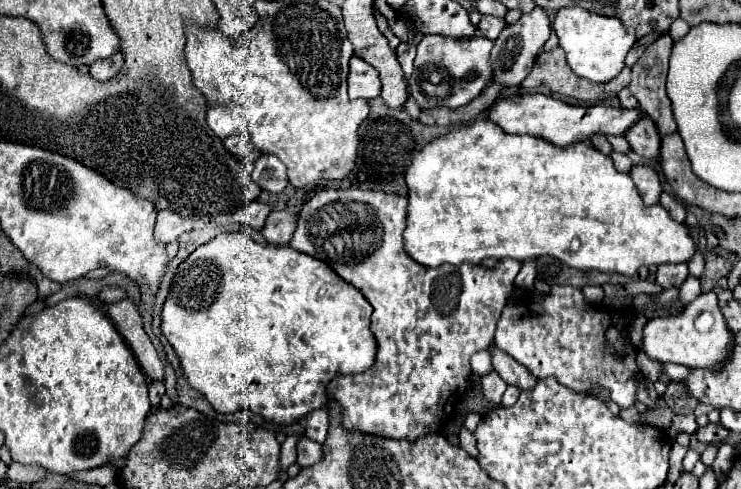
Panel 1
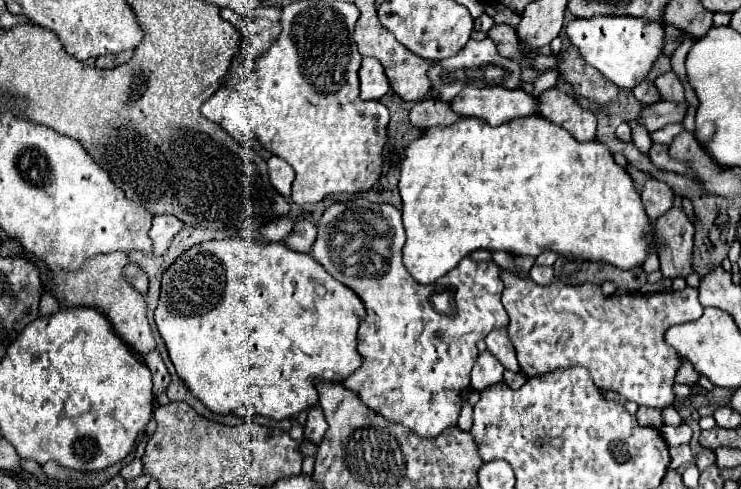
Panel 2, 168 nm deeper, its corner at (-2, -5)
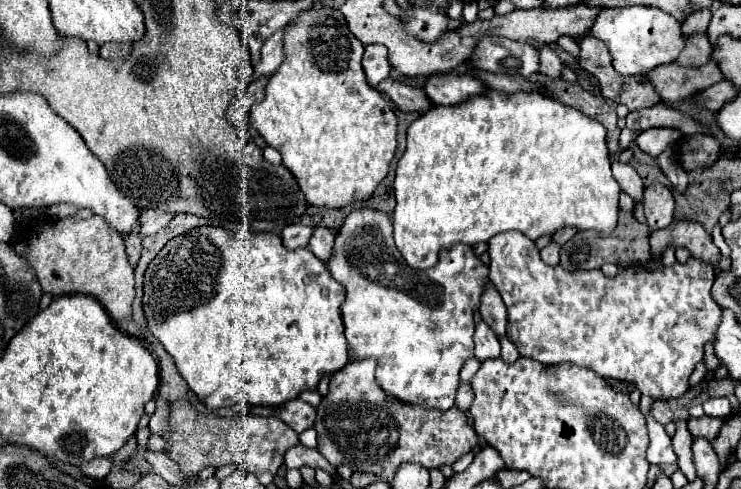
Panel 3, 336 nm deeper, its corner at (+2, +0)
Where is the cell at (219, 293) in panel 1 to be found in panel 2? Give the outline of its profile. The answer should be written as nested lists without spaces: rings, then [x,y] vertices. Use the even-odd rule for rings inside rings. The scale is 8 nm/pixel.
[[[229,237],[221,241],[203,241],[193,247],[189,247],[185,253],[177,257],[173,265],[169,265],[161,279],[161,297],[159,305],[155,309],[155,323],[161,339],[167,345],[169,357],[179,373],[179,377],[185,381],[189,391],[213,413],[227,415],[238,414],[245,419],[253,415],[271,417],[271,419],[289,419],[299,415],[301,411],[313,407],[317,403],[317,387],[315,379],[323,381],[343,381],[347,379],[359,365],[361,357],[357,351],[357,327],[361,319],[365,317],[365,307],[361,299],[343,283],[333,279],[309,253],[297,253],[289,249],[285,243],[271,243],[271,241],[249,241],[239,237]]]

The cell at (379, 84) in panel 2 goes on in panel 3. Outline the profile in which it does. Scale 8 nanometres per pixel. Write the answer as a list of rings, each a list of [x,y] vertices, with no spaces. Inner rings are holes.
[[[369,44],[365,46],[363,54],[363,70],[367,76],[369,86],[377,88],[391,72],[391,66],[387,62],[387,50],[381,44]]]

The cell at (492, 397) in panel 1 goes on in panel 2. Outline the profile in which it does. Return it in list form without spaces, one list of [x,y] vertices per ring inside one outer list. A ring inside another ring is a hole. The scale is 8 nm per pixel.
[[[483,351],[471,371],[471,387],[477,391],[483,391],[493,383],[501,383],[503,371],[505,367],[499,363],[499,359],[495,359],[489,351]]]

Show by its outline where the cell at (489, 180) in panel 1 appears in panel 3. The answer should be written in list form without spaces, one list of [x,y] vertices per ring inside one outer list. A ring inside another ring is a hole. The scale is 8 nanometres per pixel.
[[[489,90],[485,96],[475,96],[457,106],[433,106],[429,112],[421,114],[407,130],[407,148],[397,164],[393,188],[397,198],[397,206],[393,212],[393,228],[395,228],[393,238],[405,262],[415,270],[429,270],[437,266],[439,252],[449,250],[449,246],[455,246],[455,244],[473,246],[479,242],[487,242],[499,232],[519,230],[529,240],[537,240],[541,236],[553,236],[561,228],[575,228],[577,232],[595,230],[599,236],[609,236],[617,228],[617,220],[619,220],[619,184],[611,174],[611,158],[605,142],[605,128],[599,122],[581,114],[579,110],[565,106],[549,96],[541,96],[537,92],[505,94],[505,92]]]

